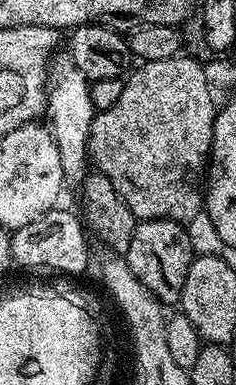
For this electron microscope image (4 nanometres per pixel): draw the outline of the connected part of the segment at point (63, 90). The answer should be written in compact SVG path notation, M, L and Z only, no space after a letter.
M70 58L57 59L49 67L49 90L45 115L48 120L51 118L49 130L61 153L64 184L68 188L78 188L89 174L87 157L89 129L93 125L97 112L91 100L91 83L88 79L71 63Z

